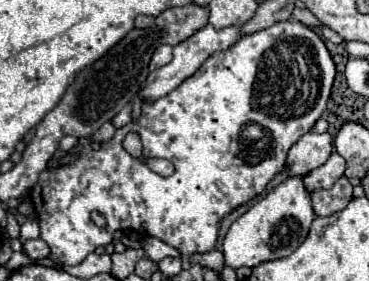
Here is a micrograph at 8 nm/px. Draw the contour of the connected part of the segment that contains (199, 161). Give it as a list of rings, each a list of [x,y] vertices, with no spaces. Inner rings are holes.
[[[296,19],[278,21],[268,29],[242,37],[226,51],[214,53],[172,93],[156,101],[144,101],[140,119],[116,129],[116,135],[102,143],[98,151],[92,149],[90,137],[80,139],[78,145],[70,149],[70,153],[76,155],[74,161],[48,167],[42,173],[38,183],[42,187],[38,221],[40,237],[52,251],[50,257],[62,265],[78,265],[96,247],[106,247],[118,229],[134,231],[142,237],[156,237],[176,247],[182,257],[212,251],[216,247],[220,219],[260,195],[266,185],[286,169],[290,147],[308,133],[324,113],[334,77],[336,65],[324,41],[314,29]],[[130,131],[140,135],[144,145],[142,155],[146,159],[164,157],[172,161],[174,173],[170,177],[160,177],[150,171],[146,163],[130,157],[122,149],[122,139]],[[92,211],[100,211],[106,217],[108,231],[98,229],[90,221]]]

